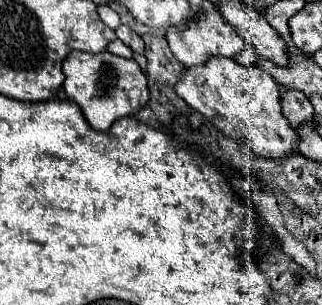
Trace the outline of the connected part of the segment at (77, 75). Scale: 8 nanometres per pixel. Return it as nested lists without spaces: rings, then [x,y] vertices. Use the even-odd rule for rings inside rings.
[[[109,50],[99,54],[89,52],[71,52],[63,62],[65,72],[65,92],[67,96],[81,106],[83,116],[95,130],[109,130],[117,118],[137,114],[149,100],[147,78],[137,66],[135,60],[115,56]]]

